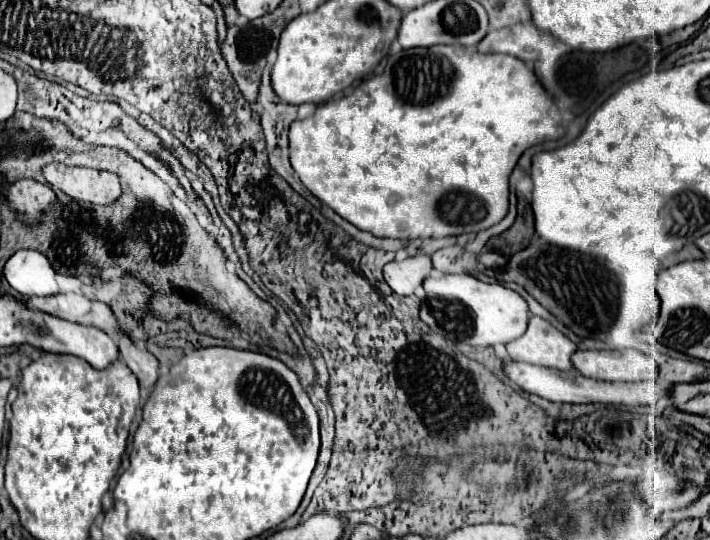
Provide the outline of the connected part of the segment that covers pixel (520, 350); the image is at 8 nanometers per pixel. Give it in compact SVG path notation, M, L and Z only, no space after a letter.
M532 316L526 334L508 342L506 352L514 362L572 370L570 356L576 352L576 344L556 330L548 320Z

